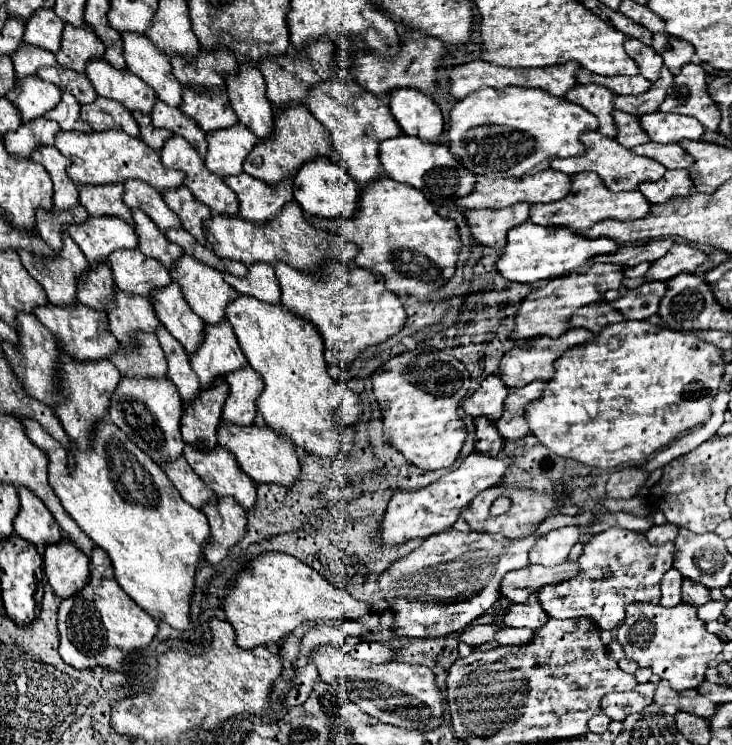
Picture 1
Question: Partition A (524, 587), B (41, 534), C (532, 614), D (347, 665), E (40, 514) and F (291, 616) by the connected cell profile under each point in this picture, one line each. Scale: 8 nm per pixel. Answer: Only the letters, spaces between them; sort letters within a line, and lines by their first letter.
A
B E
C
D
F

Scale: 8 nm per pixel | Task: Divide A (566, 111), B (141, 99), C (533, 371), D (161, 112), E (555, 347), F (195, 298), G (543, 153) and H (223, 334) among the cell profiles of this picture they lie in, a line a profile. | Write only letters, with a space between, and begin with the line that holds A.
A G
B
C E
D
F
H

